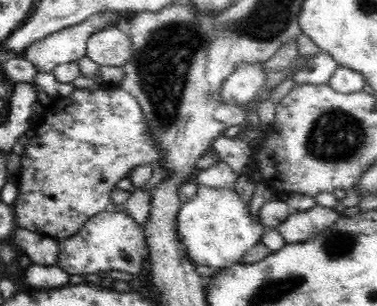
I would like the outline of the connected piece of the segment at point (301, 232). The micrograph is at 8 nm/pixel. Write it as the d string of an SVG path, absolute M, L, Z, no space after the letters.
M316 204L310 210L291 213L277 229L288 244L306 242L332 226L341 216L335 208Z

